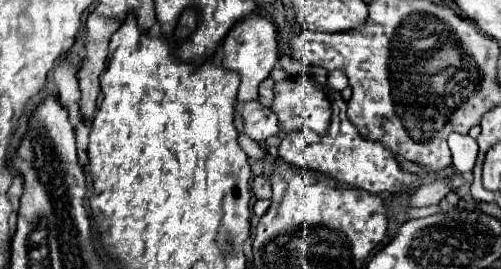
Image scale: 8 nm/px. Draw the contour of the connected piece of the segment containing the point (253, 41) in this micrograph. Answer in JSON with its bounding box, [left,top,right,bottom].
[223,16,277,102]

